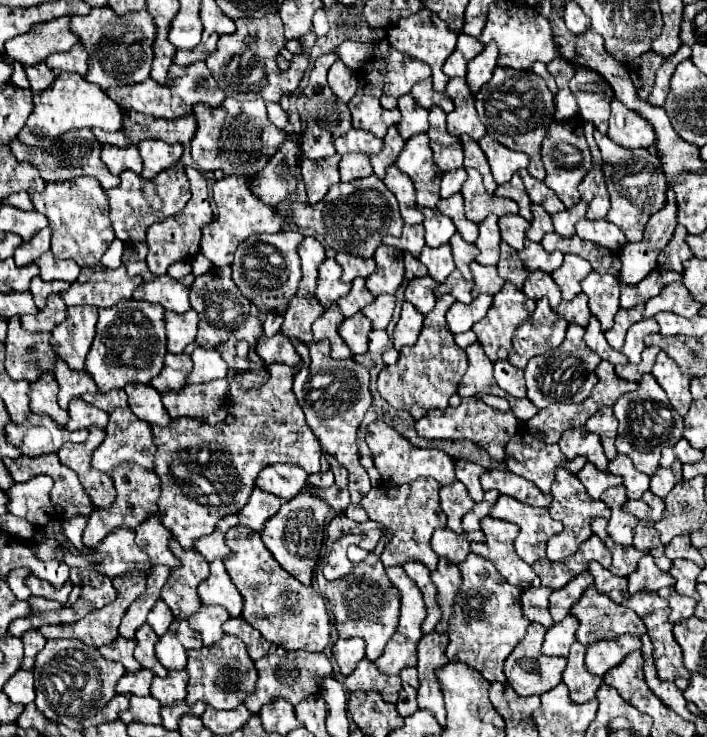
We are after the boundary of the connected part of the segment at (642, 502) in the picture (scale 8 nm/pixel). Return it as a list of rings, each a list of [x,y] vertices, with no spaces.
[[[646,491],[640,499],[636,501],[626,501],[622,505],[624,513],[632,513],[638,519],[650,519],[650,521],[660,521],[662,519],[662,511],[664,511],[664,501],[656,495],[652,495],[652,491]]]

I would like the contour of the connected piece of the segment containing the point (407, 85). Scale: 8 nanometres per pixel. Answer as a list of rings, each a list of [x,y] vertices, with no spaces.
[[[390,51],[388,71],[384,75],[384,95],[380,97],[380,105],[384,109],[394,109],[398,97],[410,93],[410,89],[426,77],[430,77],[426,63],[420,63],[416,59],[408,59],[408,55]]]

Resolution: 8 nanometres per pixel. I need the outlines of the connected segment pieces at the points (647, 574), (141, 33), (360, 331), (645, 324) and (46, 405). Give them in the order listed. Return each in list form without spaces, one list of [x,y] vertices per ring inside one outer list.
[[[644,555],[644,559],[640,559],[640,563],[638,563],[638,569],[628,575],[628,591],[630,591],[630,595],[640,593],[640,591],[656,593],[658,589],[672,587],[672,585],[674,585],[672,575],[660,571],[654,565],[652,555]]]
[[[92,9],[92,15],[88,17],[72,17],[70,27],[80,37],[80,43],[84,43],[88,51],[88,75],[86,75],[88,83],[110,89],[116,85],[140,83],[148,79],[154,57],[152,55],[154,23],[146,11],[134,11],[118,17],[110,9],[106,9],[100,17],[100,23],[98,19],[94,23],[94,9]]]
[[[356,313],[348,319],[344,319],[342,325],[338,327],[338,333],[344,339],[344,343],[350,347],[352,355],[364,355],[368,351],[368,333],[370,331],[372,331],[372,323],[362,313]]]
[[[644,319],[636,325],[632,325],[628,329],[628,335],[626,335],[626,343],[622,347],[622,353],[628,357],[630,363],[640,363],[640,353],[644,351],[644,337],[648,333],[658,333],[660,327],[656,323],[656,319]]]
[[[42,375],[42,379],[38,379],[36,383],[30,385],[30,411],[32,413],[46,413],[52,417],[54,423],[58,423],[60,427],[66,427],[68,423],[68,411],[60,409],[58,405],[58,391],[60,385],[56,383],[54,375]]]

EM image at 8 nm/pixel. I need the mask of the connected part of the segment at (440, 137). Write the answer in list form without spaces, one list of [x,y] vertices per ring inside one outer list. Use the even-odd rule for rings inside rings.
[[[440,107],[429,110],[429,137],[430,149],[434,153],[434,163],[440,171],[450,171],[463,167],[464,153],[460,139],[452,136],[446,128],[446,113]]]

